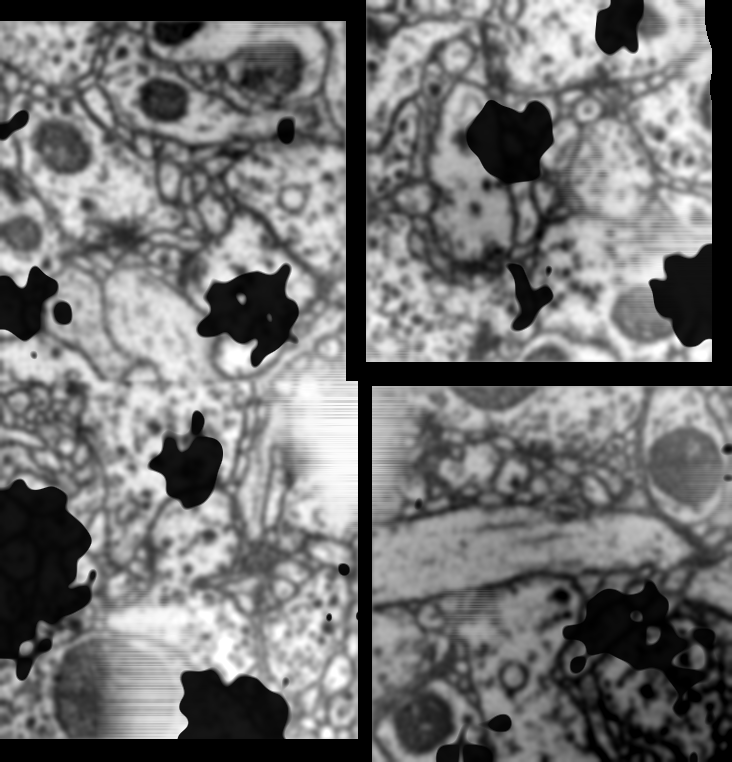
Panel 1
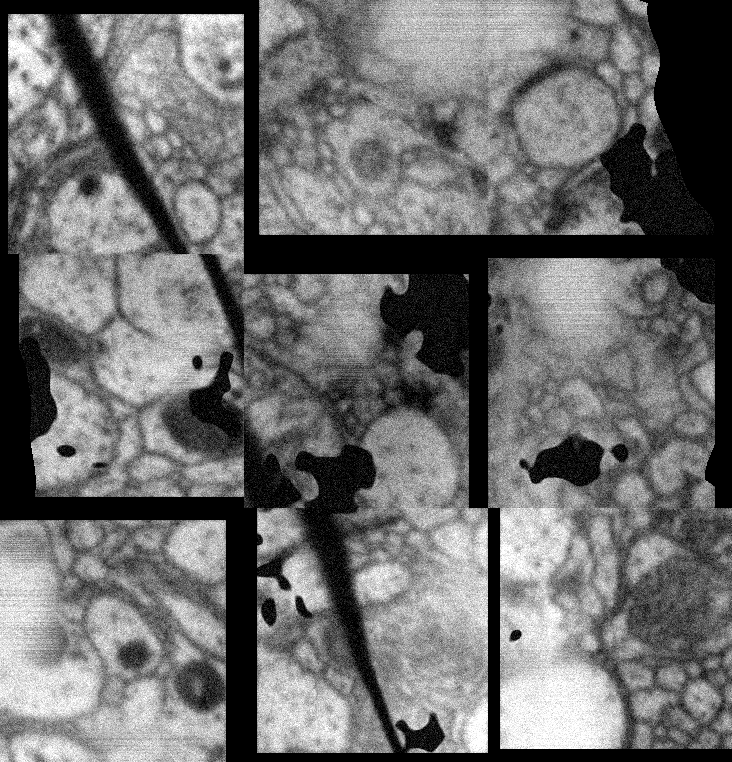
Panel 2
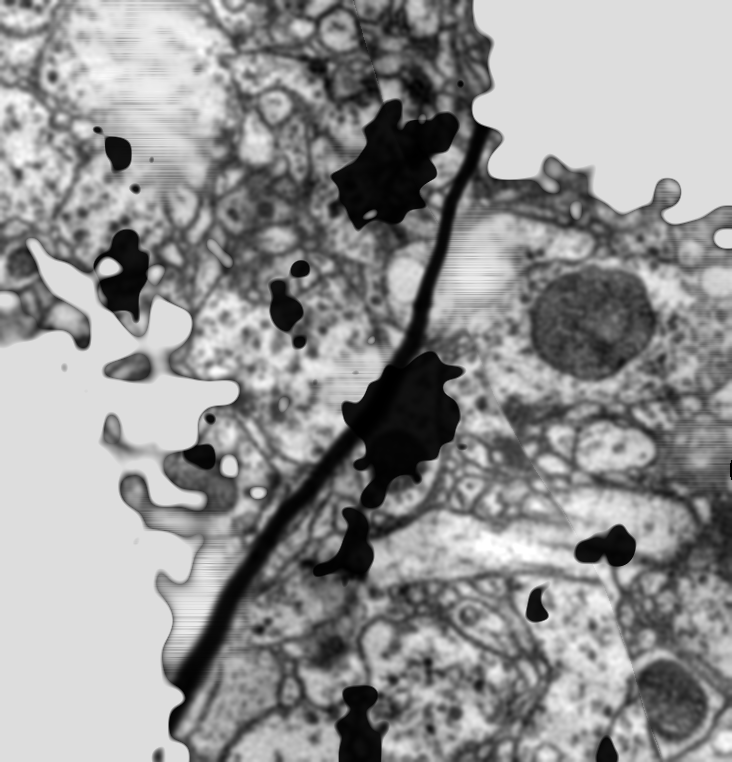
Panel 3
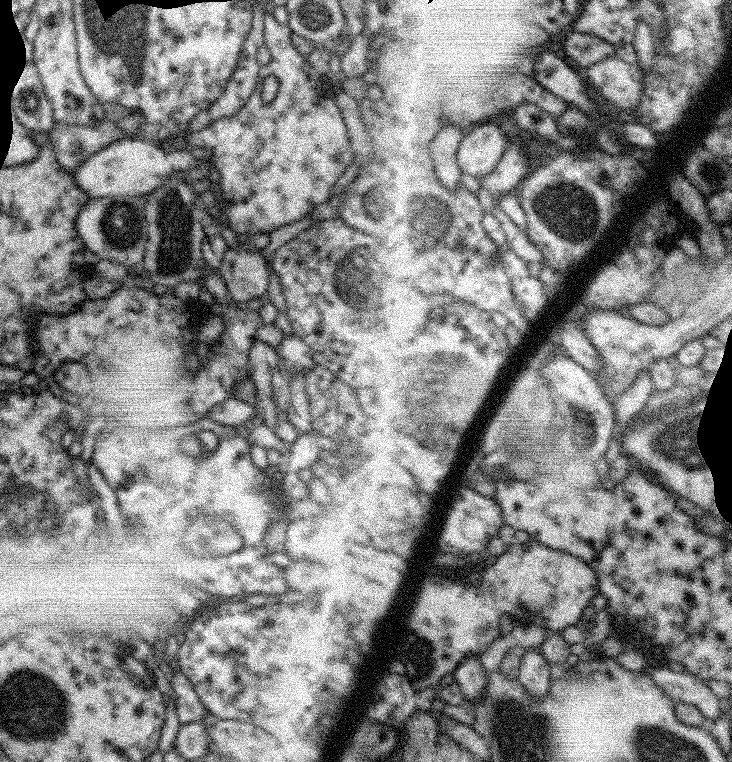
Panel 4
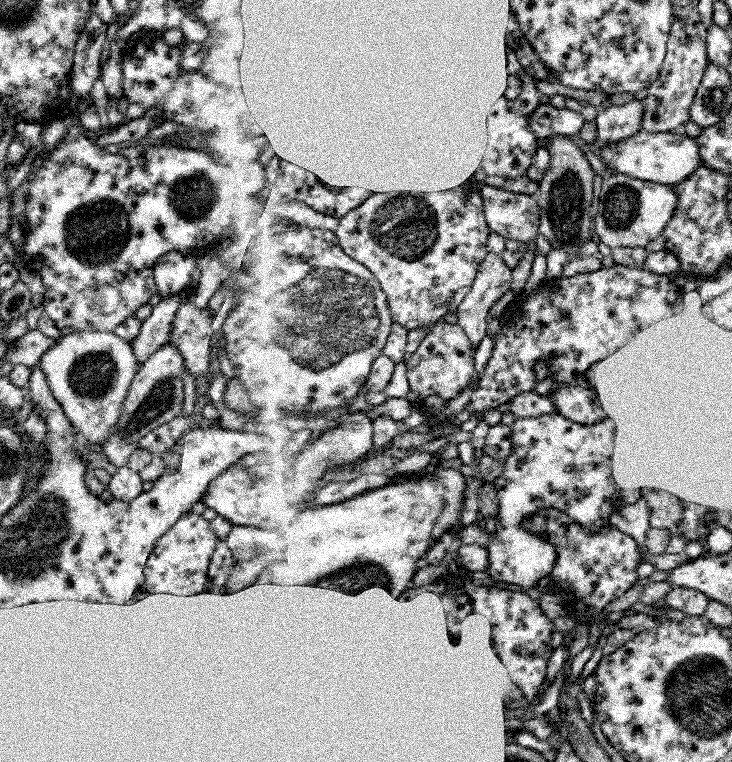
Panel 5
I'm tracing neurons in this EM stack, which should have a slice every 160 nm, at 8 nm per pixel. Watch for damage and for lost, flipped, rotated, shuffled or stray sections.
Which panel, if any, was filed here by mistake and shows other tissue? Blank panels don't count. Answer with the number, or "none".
2

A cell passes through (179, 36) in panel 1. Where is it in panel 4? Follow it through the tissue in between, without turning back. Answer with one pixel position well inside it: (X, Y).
(624, 347)

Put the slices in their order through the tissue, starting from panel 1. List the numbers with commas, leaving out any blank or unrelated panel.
1, 3, 5, 4

